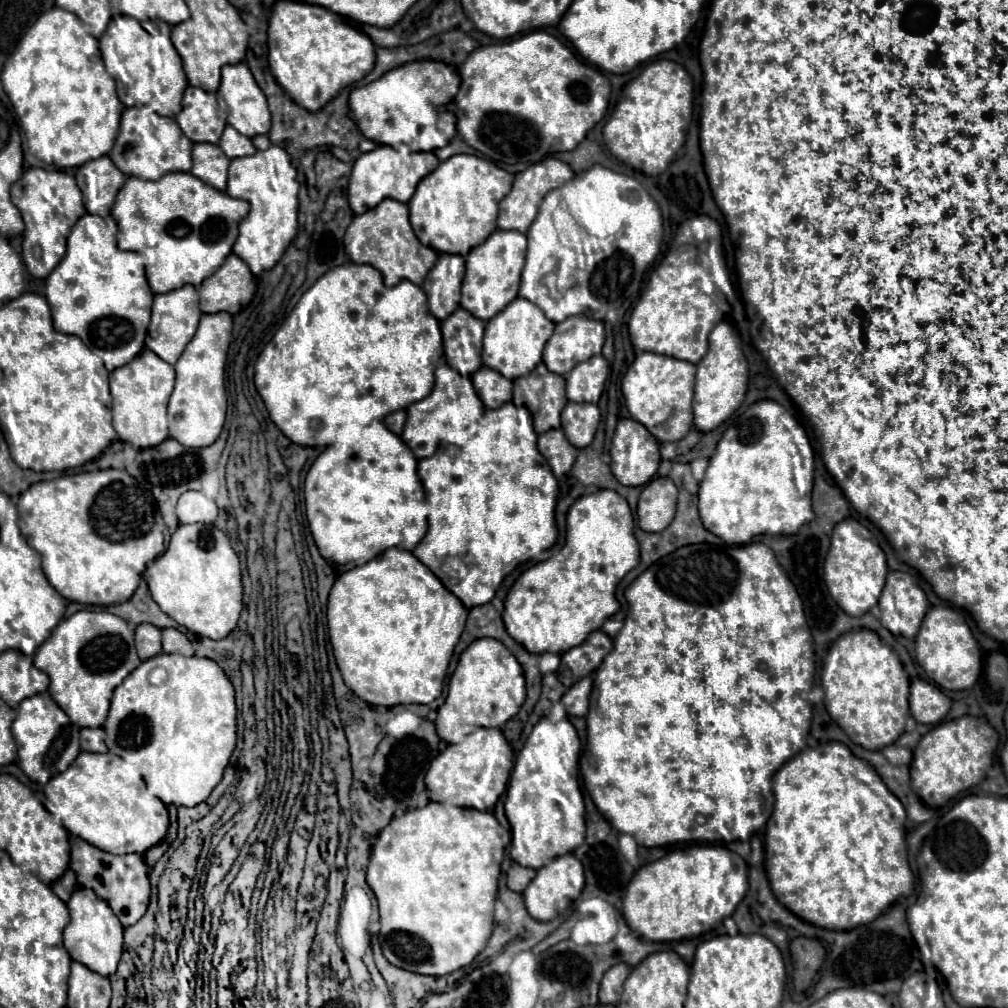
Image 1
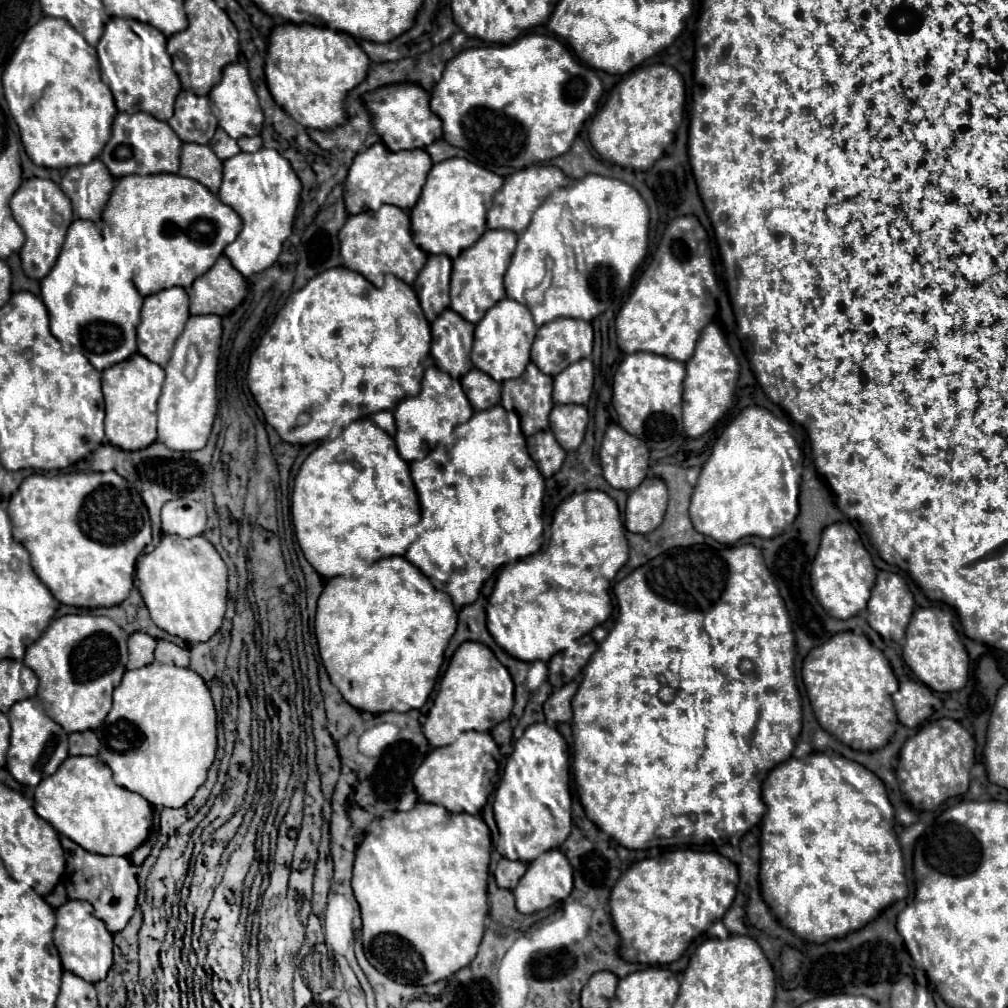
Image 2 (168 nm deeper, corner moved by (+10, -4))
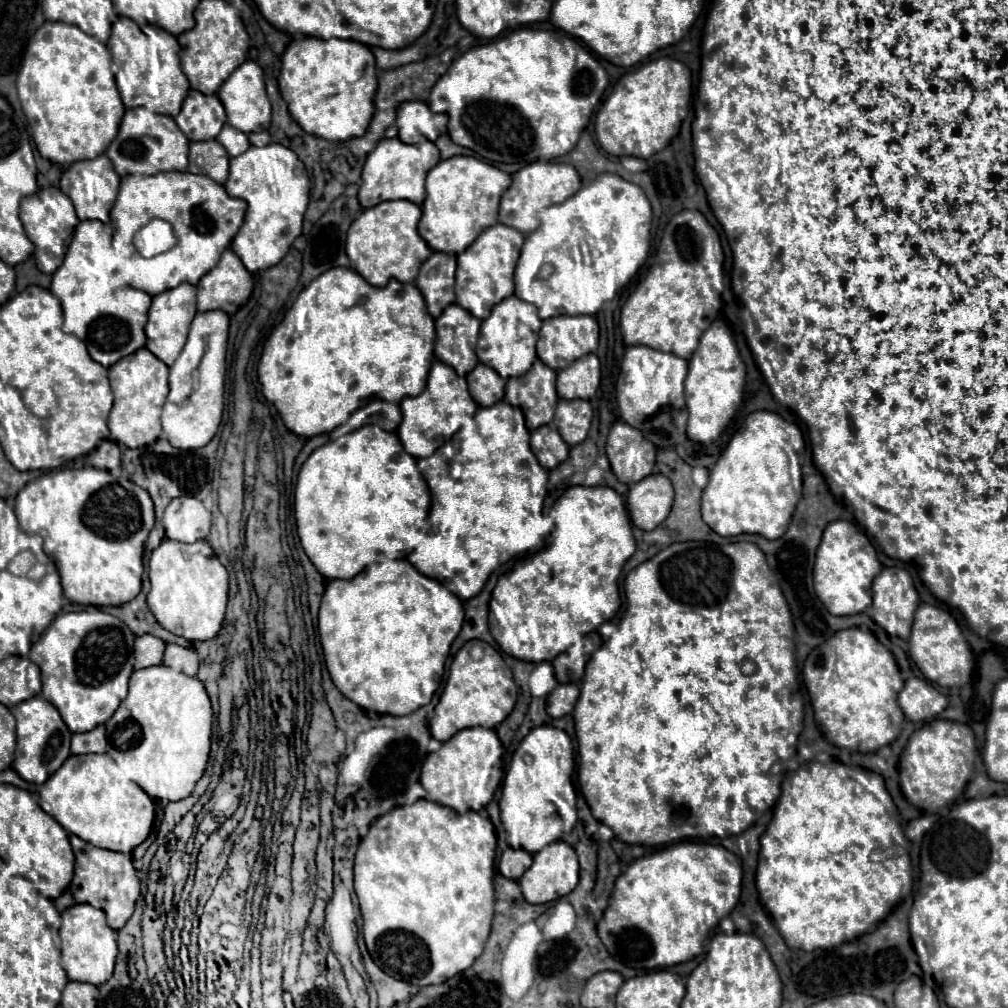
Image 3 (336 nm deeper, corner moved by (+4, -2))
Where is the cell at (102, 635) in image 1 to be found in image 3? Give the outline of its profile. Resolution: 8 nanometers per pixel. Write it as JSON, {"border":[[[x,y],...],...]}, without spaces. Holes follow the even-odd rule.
{"border":[[[95,608],[95,610],[65,612],[55,616],[51,626],[45,630],[45,634],[31,646],[29,660],[35,662],[41,670],[41,680],[43,680],[41,694],[47,702],[59,708],[59,714],[63,716],[63,722],[67,724],[67,728],[71,728],[71,732],[89,732],[99,724],[105,724],[119,708],[121,700],[127,696],[127,682],[133,672],[133,666],[129,666],[133,654],[133,642],[135,642],[135,634],[127,628],[125,622]]]}

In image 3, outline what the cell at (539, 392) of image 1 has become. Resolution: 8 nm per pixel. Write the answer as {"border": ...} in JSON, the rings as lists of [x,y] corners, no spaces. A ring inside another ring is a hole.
{"border":[[[535,360],[527,374],[507,380],[505,402],[523,410],[525,424],[529,430],[535,430],[551,422],[557,400],[559,398],[555,390],[555,370],[547,368],[541,360]]]}

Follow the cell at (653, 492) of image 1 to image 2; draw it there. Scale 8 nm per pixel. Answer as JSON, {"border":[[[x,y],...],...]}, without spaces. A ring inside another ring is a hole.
{"border":[[[645,478],[641,486],[629,492],[625,508],[625,526],[629,532],[647,534],[653,532],[667,510],[667,486],[661,478]]]}

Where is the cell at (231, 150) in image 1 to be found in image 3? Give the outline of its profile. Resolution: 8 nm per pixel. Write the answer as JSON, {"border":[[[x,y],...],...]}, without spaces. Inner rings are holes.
{"border":[[[229,124],[223,126],[223,130],[217,136],[217,142],[221,142],[225,146],[229,156],[239,156],[239,154],[243,154],[251,146],[249,140],[247,140],[247,134],[243,134],[241,130],[235,130]]]}

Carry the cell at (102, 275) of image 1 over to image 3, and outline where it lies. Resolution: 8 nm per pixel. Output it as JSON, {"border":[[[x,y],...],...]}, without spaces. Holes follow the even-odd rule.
{"border":[[[111,212],[109,224],[99,220],[79,222],[67,256],[53,274],[51,282],[51,292],[63,306],[63,332],[75,334],[83,340],[91,358],[105,368],[145,346],[143,328],[151,296],[147,296],[147,292],[139,292],[137,288],[124,286],[129,285],[127,278],[133,274],[135,254],[139,254],[133,238],[131,236],[133,250],[123,250],[121,242],[113,238]]]}

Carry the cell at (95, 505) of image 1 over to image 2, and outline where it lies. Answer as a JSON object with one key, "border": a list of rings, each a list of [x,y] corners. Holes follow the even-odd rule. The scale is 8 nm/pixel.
{"border":[[[73,472],[73,474],[57,474],[57,476],[45,476],[45,474],[33,474],[23,480],[19,490],[11,496],[7,514],[13,524],[13,538],[21,542],[27,552],[31,554],[31,568],[39,576],[39,580],[51,590],[51,594],[61,602],[77,608],[103,608],[103,606],[117,606],[121,604],[131,588],[133,588],[133,572],[135,572],[135,560],[143,552],[147,544],[151,544],[151,522],[147,514],[147,506],[143,504],[141,496],[137,500],[137,492],[129,486],[125,478],[121,478],[117,472]]]}

